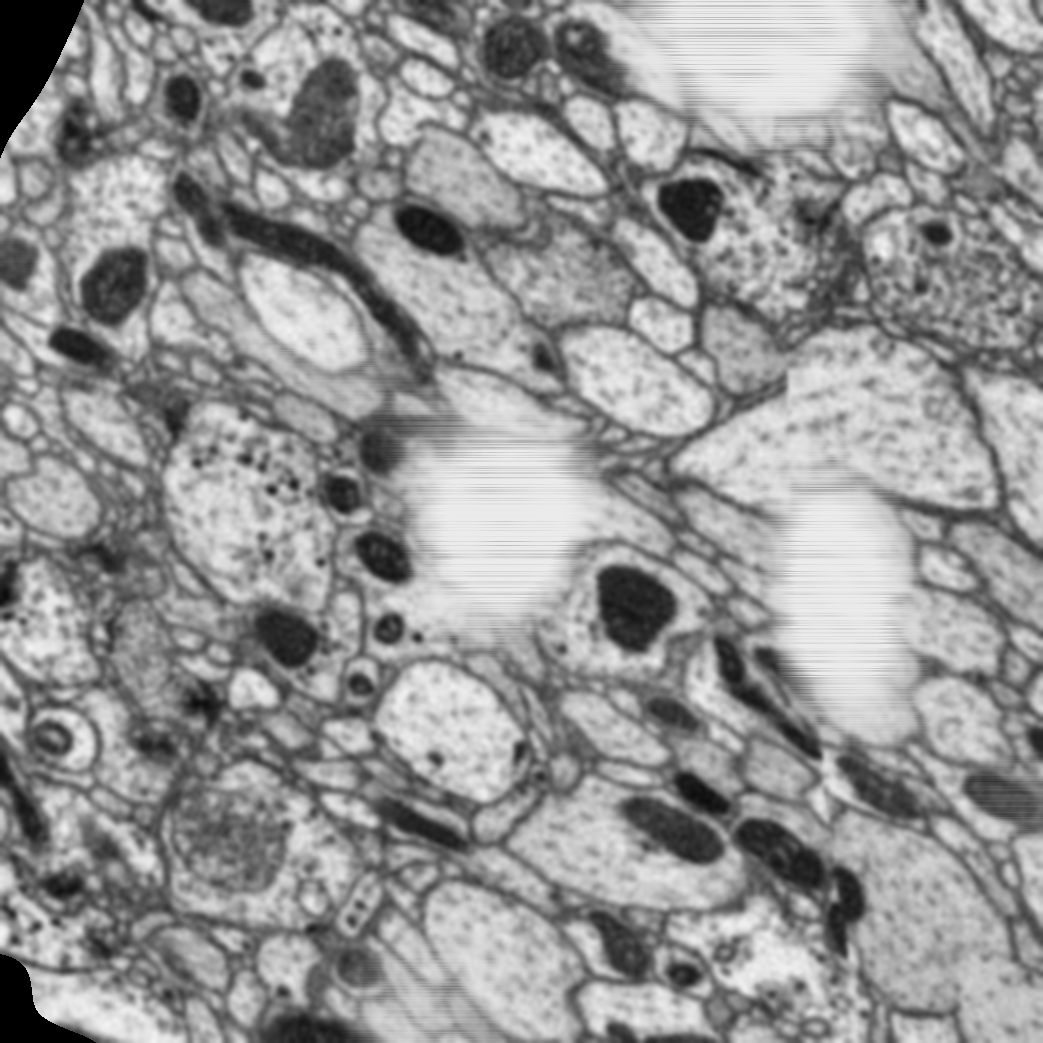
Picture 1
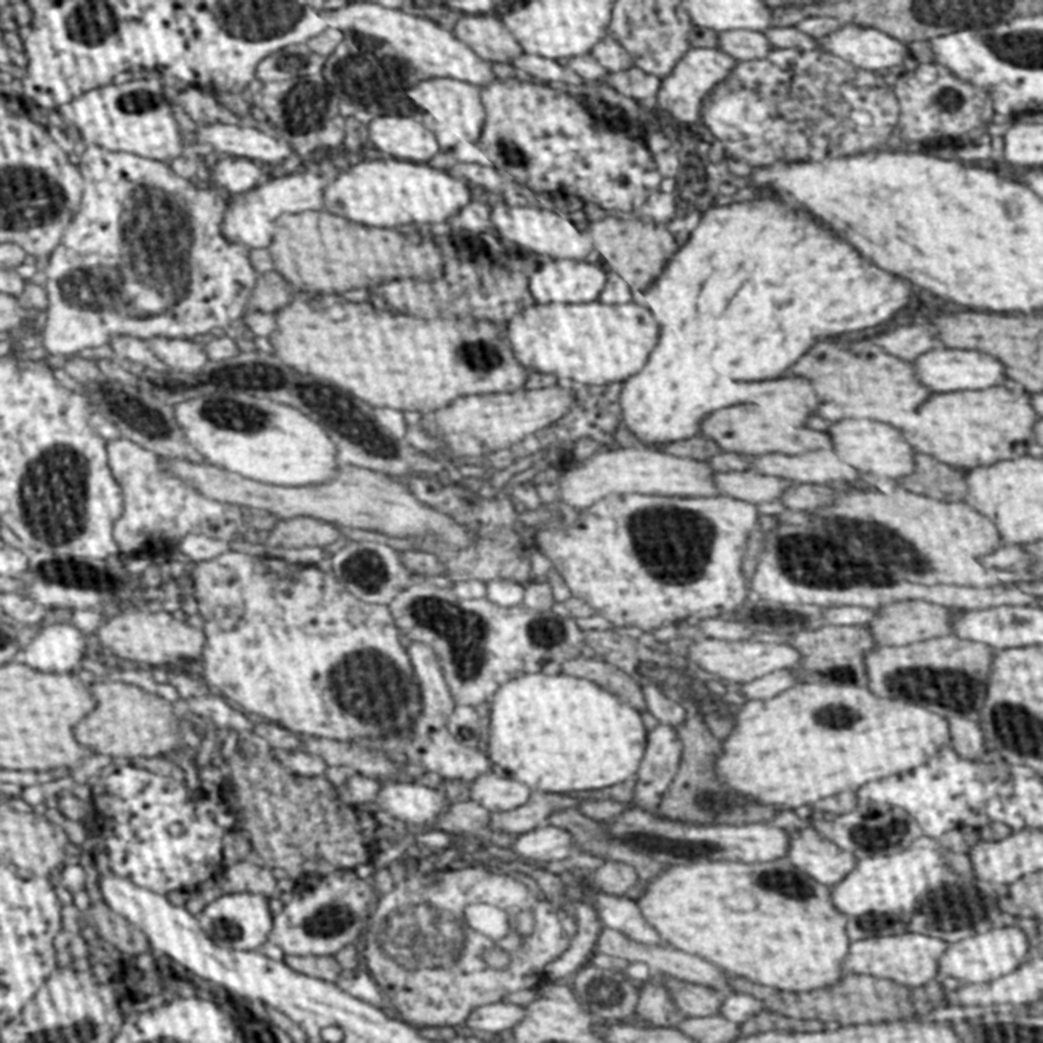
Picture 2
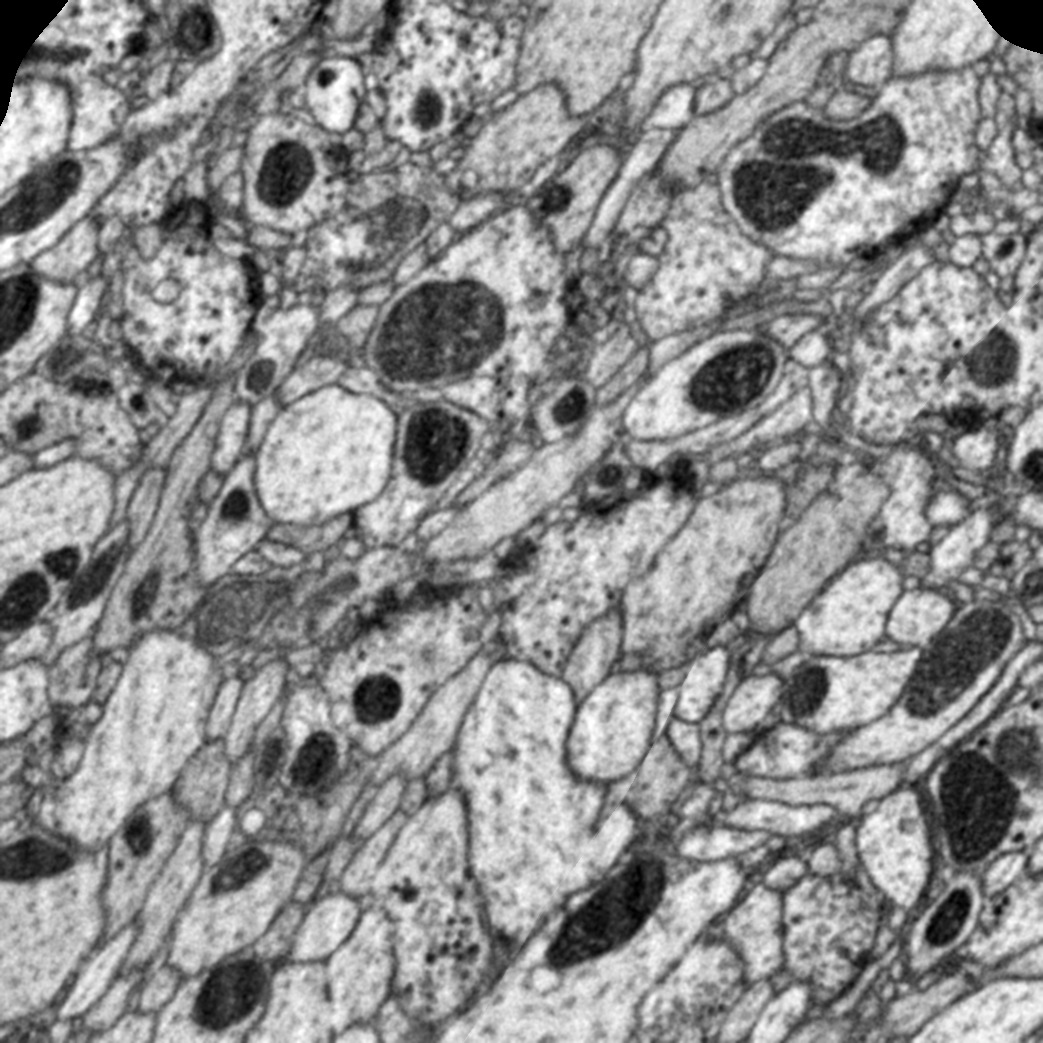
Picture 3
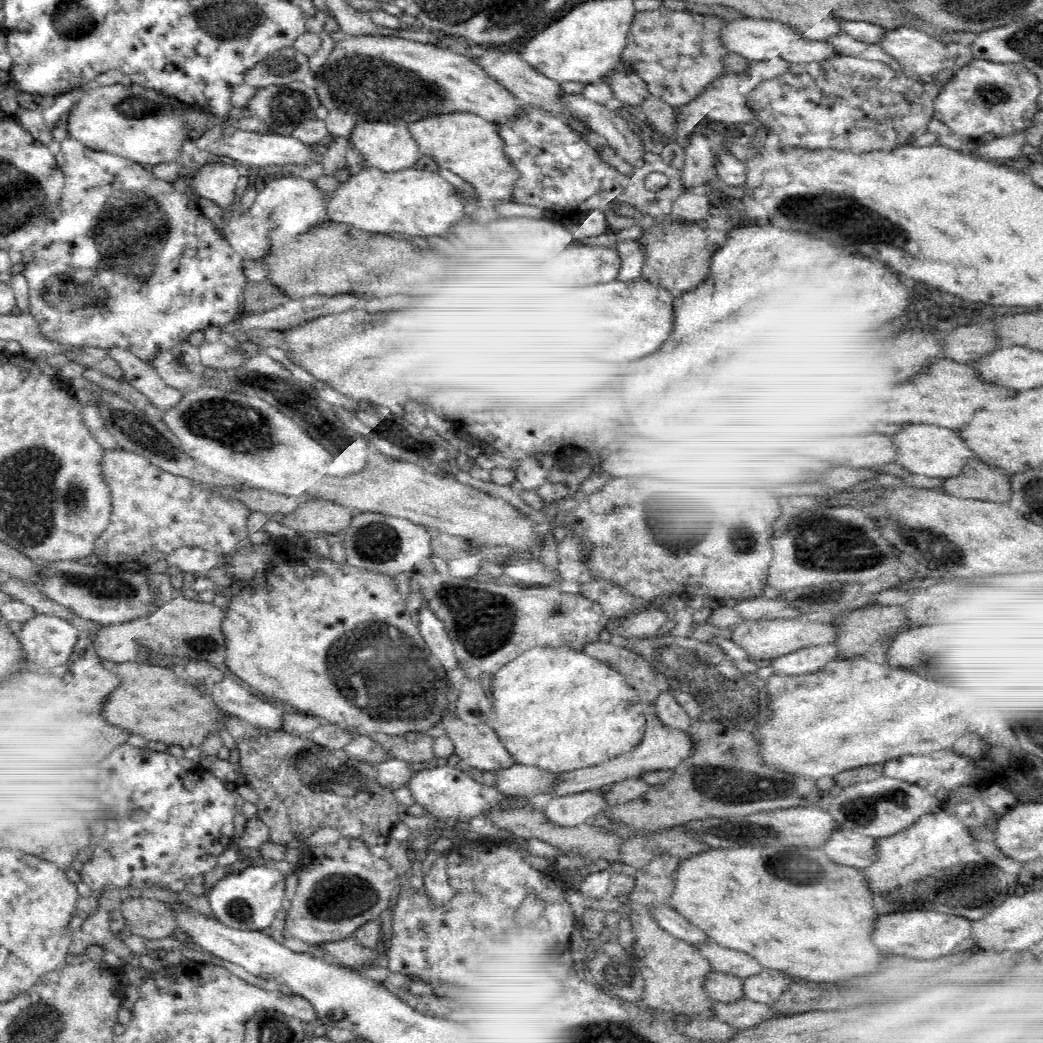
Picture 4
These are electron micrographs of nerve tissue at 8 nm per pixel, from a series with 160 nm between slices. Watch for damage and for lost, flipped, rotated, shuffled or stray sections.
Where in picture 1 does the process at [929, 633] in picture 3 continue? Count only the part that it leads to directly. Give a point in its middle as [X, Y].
[591, 120]

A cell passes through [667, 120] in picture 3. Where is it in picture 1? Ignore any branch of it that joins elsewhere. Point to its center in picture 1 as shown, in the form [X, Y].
[20, 421]

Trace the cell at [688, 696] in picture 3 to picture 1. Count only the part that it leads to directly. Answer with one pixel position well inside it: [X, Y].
[671, 331]

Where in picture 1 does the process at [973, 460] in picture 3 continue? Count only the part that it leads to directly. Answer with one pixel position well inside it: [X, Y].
[425, 80]

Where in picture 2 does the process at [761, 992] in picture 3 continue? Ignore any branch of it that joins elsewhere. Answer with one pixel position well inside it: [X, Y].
[744, 45]

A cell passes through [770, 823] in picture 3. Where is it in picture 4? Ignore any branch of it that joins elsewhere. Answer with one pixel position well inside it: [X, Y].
[609, 124]

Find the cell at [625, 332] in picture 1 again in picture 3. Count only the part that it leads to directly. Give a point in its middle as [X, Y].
[610, 734]

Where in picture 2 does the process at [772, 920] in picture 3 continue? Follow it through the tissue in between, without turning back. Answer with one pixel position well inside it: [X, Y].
[681, 96]

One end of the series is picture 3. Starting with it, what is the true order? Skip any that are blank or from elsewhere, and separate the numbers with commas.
3, 4, 2, 1

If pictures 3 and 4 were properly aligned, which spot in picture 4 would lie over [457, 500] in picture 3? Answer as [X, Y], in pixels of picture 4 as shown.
[534, 574]

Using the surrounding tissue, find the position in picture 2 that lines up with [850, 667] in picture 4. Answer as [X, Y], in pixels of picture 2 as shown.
[849, 689]

